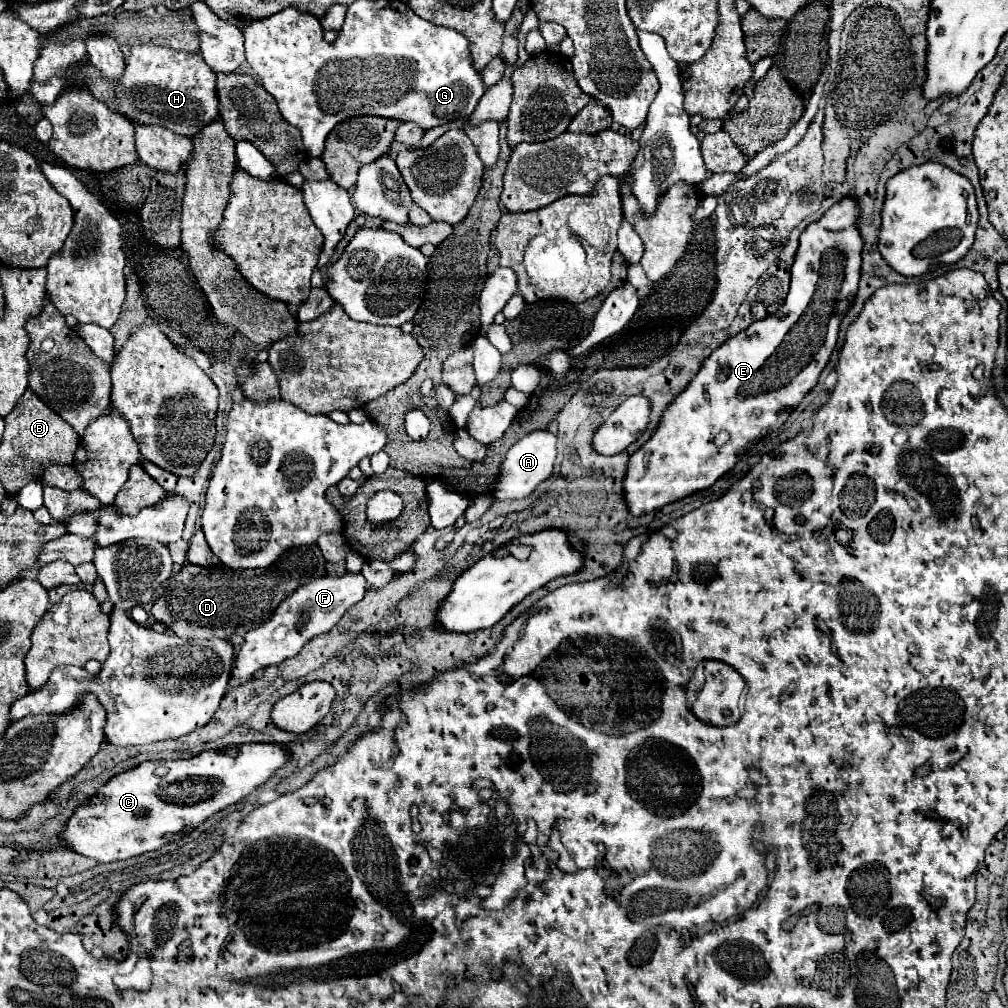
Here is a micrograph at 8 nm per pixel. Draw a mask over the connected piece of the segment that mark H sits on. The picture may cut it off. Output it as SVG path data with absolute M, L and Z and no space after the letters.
M133 46L129 50L129 56L125 58L125 70L119 78L103 78L95 66L91 66L89 60L79 62L79 66L57 72L47 80L45 84L31 80L29 92L35 96L35 100L41 106L51 106L57 96L69 88L69 86L81 86L89 90L95 98L105 102L109 110L119 112L127 120L145 124L145 126L163 126L175 134L195 138L203 126L217 120L217 84L215 84L215 72L207 66L203 56L199 52L183 52L183 50L169 50L161 46Z

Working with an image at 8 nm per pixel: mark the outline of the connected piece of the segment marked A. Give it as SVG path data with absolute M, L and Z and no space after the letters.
M533 430L527 436L523 436L521 440L517 440L509 448L509 452L501 464L501 474L495 482L493 496L497 500L527 498L543 480L547 480L551 476L553 462L555 462L555 442L557 442L557 436L551 434L549 430Z

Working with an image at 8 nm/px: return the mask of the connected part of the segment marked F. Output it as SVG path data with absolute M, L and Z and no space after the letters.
M345 572L343 576L323 576L323 578L313 578L307 586L299 586L287 602L281 602L275 610L275 614L263 624L257 626L255 630L249 630L245 634L245 642L235 658L235 668L233 676L229 680L229 686L241 686L243 682L251 680L251 674L259 668L267 668L273 664L281 664L283 660L299 654L299 650L315 636L329 632L341 618L343 614L357 604L367 590L367 582L363 574L351 574Z

